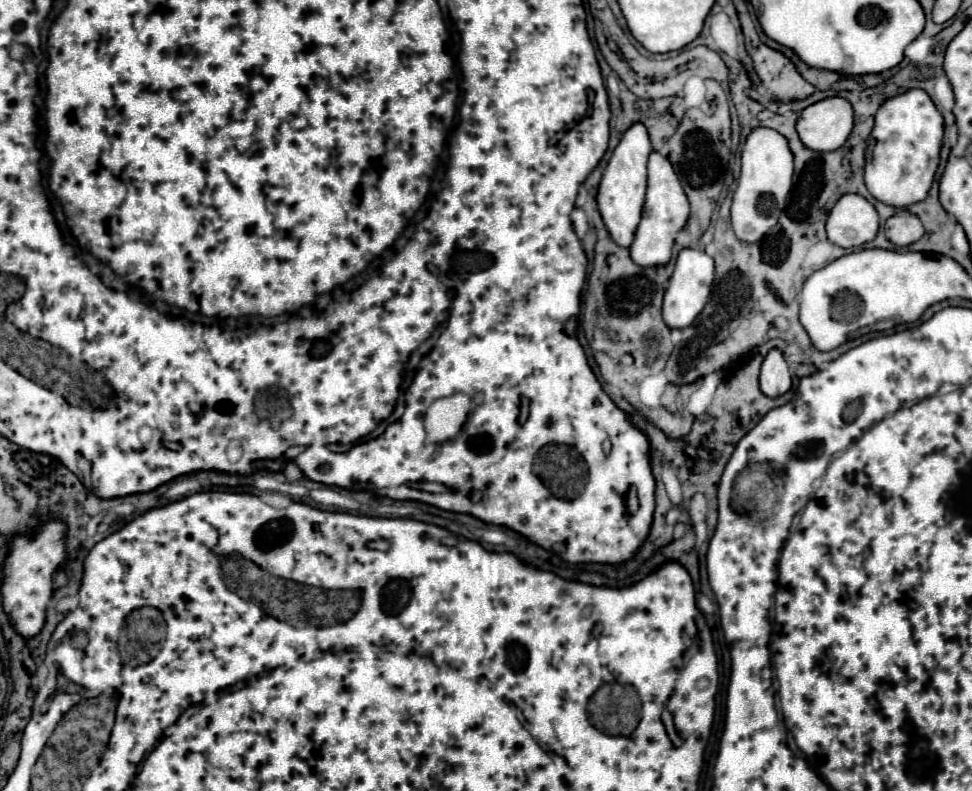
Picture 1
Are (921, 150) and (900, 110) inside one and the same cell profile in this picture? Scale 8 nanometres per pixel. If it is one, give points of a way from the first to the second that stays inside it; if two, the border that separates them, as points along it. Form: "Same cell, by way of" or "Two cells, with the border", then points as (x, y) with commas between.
Same cell, by way of (907, 129)

